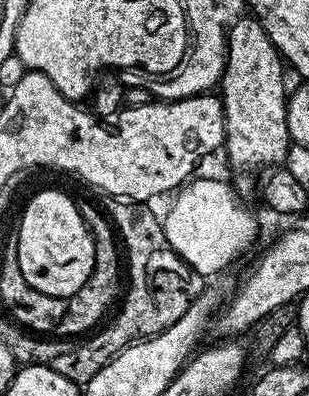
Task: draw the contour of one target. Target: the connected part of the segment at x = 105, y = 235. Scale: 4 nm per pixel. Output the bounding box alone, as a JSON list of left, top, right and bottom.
[56,197,123,340]

